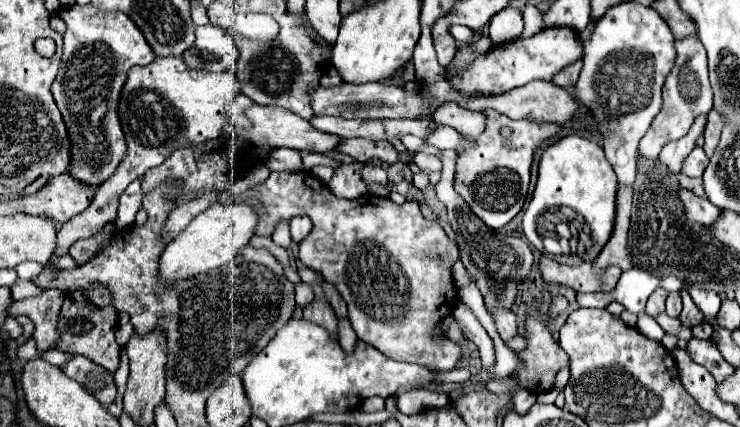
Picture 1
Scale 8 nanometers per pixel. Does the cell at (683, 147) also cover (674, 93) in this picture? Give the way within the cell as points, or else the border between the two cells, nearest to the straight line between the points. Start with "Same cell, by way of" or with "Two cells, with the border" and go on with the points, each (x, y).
Two cells, with the border (659, 159), (660, 152), (668, 142), (683, 138), (688, 133), (688, 130), (691, 130), (695, 119), (700, 114), (707, 113)

